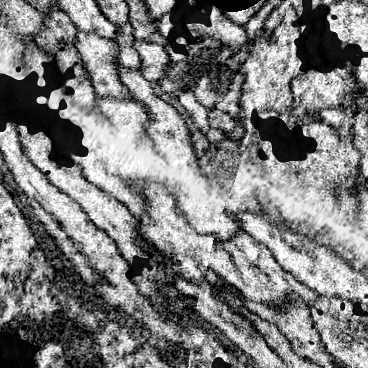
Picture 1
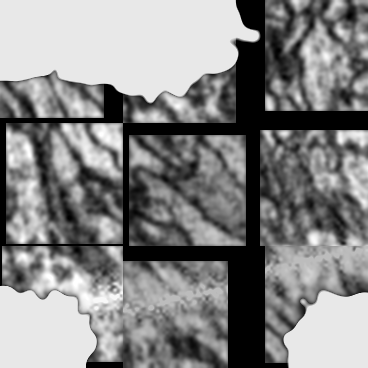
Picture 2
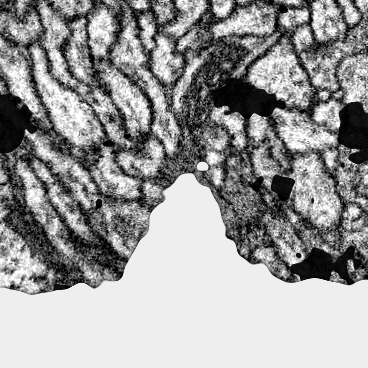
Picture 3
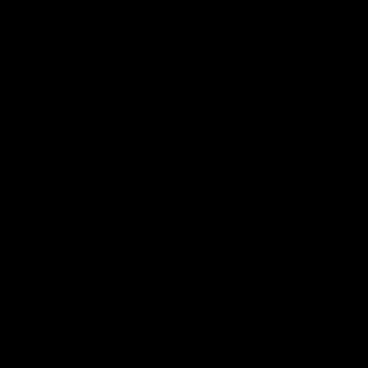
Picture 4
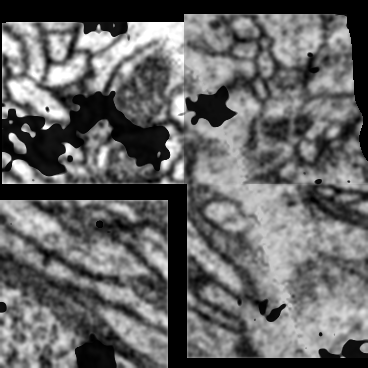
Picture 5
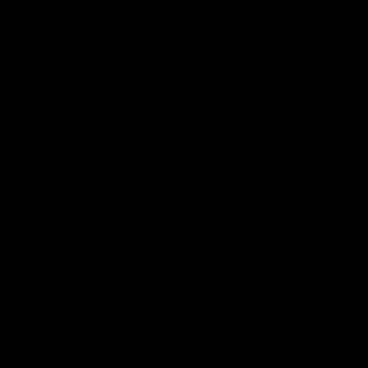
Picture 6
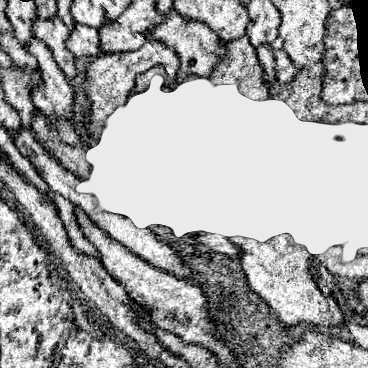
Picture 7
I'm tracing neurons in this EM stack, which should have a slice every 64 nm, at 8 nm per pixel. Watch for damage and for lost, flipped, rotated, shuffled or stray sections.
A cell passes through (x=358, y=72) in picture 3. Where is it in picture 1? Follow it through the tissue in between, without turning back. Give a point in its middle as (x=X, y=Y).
(x=349, y=34)

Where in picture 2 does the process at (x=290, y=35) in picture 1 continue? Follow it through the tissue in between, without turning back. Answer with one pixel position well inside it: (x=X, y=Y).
(x=326, y=68)

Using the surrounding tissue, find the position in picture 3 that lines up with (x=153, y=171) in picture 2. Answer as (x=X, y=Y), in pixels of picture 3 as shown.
(x=124, y=166)

